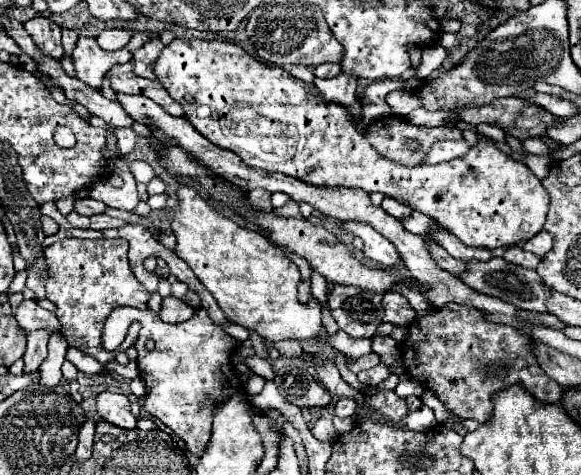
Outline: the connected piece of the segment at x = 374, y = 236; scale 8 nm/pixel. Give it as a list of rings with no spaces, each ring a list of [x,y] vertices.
[[[342,221],[342,229],[360,237],[364,241],[364,255],[382,267],[390,269],[400,261],[400,255],[396,247],[382,237],[378,231],[374,231],[368,223],[354,223],[354,221]]]

